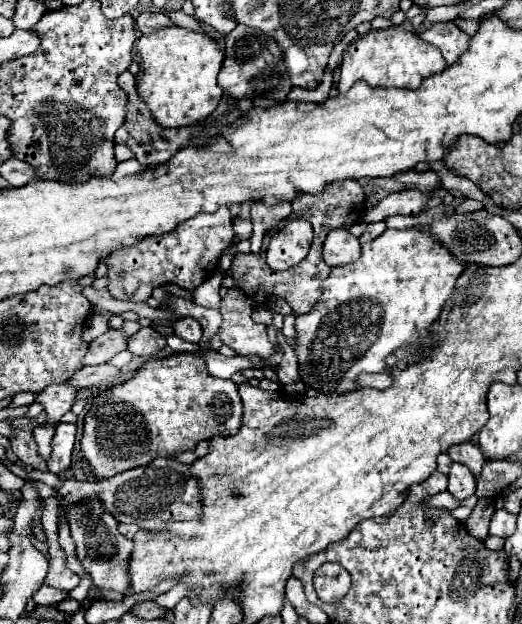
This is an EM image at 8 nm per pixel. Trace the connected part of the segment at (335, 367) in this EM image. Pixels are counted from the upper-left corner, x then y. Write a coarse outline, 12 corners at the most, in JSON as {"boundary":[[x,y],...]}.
{"boundary":[[385,229],[297,315],[319,393],[387,373],[463,265],[429,233]]}

